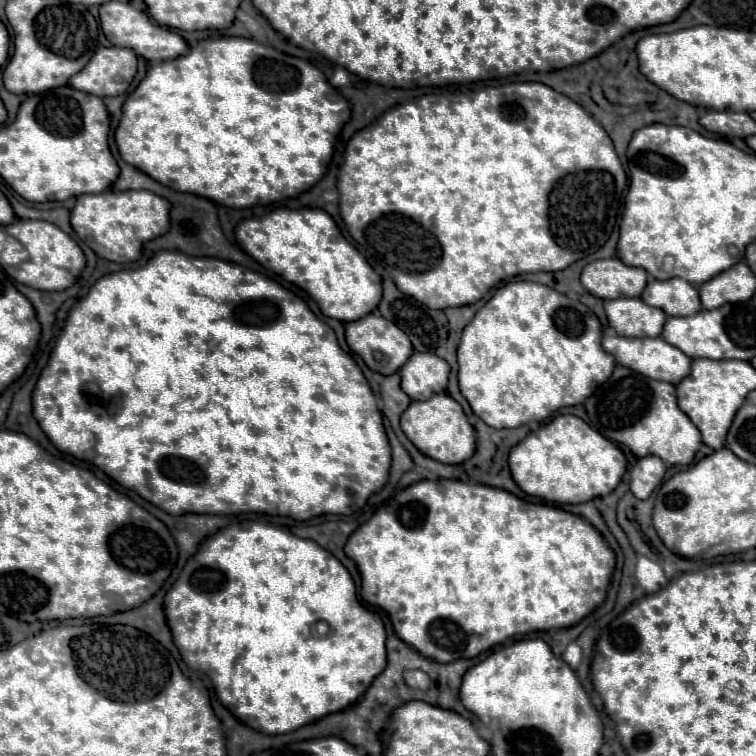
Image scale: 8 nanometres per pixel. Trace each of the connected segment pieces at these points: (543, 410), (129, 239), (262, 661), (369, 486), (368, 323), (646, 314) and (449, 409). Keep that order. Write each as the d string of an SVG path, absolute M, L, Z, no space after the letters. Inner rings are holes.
M514 281L496 289L492 299L464 327L458 345L460 391L474 415L496 429L544 421L560 407L582 403L612 375L614 365L614 357L600 345L598 317L580 301L530 281Z
M104 191L96 195L78 195L70 215L70 225L76 235L102 259L128 263L140 257L142 245L168 231L170 203L150 191Z
M244 523L244 525L230 525L220 529L218 533L214 533L212 537L208 537L200 549L196 551L194 557L188 559L186 567L182 569L180 577L176 579L176 583L170 587L170 591L164 597L164 613L166 613L166 621L172 633L172 641L178 647L182 661L192 669L192 671L202 671L204 675L208 675L208 679L212 681L214 689L218 691L218 699L220 703L234 715L238 717L244 725L266 733L266 735L278 735L278 733L290 733L300 729L302 725L320 719L328 713L336 713L346 709L348 705L352 705L372 683L372 679L376 675L380 675L386 667L386 631L384 631L384 623L378 617L378 613L368 611L364 605L360 605L358 597L356 597L356 587L354 581L350 577L350 573L346 571L346 567L326 549L322 549L318 543L310 541L310 539L300 539L292 533L286 533L274 525L266 525L266 523Z
M158 251L140 269L126 269L98 279L88 295L70 309L64 331L38 377L32 393L32 407L36 421L58 451L96 465L110 479L136 491L142 499L170 515L258 512L288 516L298 521L324 513L350 515L360 509L372 493L384 487L390 471L390 445L376 399L356 361L340 349L336 333L320 321L298 295L286 291L276 281L214 257L188 257L176 251Z
M370 313L368 317L346 323L346 343L356 355L362 357L362 361L372 371L378 369L378 373L382 373L382 375L396 373L400 369L400 365L404 365L404 361L408 361L408 357L414 351L406 333L402 329L398 329L396 325L392 325L392 321L380 317L380 313Z
M630 297L604 301L604 311L610 327L622 337L658 337L666 321L662 309L644 305L644 301Z
M436 393L426 401L412 401L400 417L404 435L418 447L420 453L450 465L460 465L472 457L476 445L476 433L468 423L460 403L456 403L448 393Z

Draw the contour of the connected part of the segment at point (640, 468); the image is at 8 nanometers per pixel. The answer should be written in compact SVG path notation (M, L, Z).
M648 455L638 459L630 471L630 491L636 499L648 499L664 479L664 463L660 457Z

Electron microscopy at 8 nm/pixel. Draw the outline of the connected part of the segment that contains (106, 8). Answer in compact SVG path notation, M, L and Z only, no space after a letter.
M108 1L108 3L100 5L100 25L102 25L106 39L112 45L132 49L136 55L140 55L140 57L144 57L146 61L152 61L152 63L168 61L168 59L180 57L188 51L186 41L178 33L152 23L150 19L146 19L146 13L136 9L130 1Z

